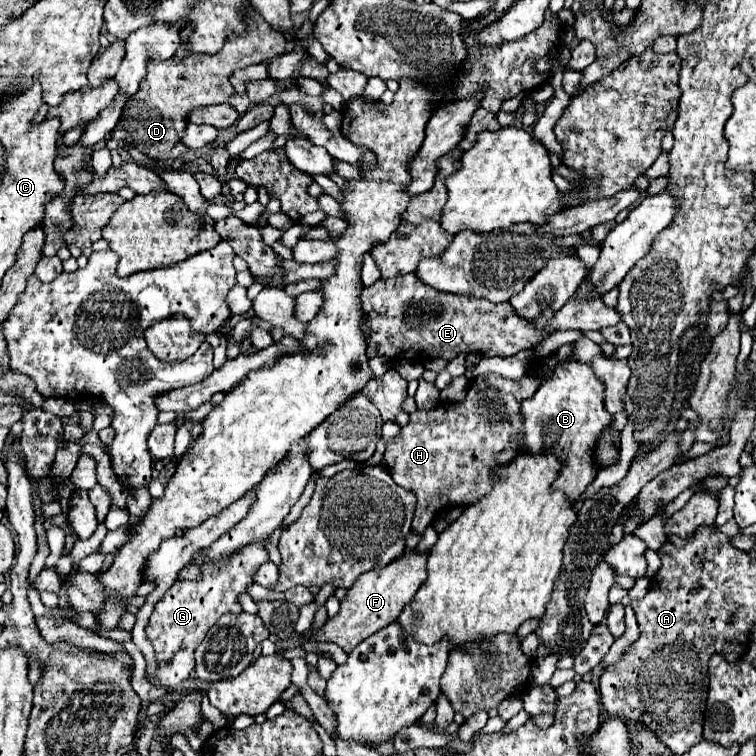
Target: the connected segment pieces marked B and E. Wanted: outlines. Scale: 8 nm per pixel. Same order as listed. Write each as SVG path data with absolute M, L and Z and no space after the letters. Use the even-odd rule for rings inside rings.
M568 361L562 369L556 369L554 377L544 381L530 399L522 401L522 419L524 445L518 449L518 453L542 453L546 437L546 447L552 447L548 451L562 461L562 469L558 479L552 483L552 489L562 491L572 503L578 501L586 485L596 477L592 463L596 439L612 421L610 413L604 409L604 385L596 379L588 365L582 365L580 361Z
M414 273L398 279L376 281L362 291L362 307L370 315L370 343L368 343L368 357L384 355L390 359L412 359L416 355L428 357L442 357L452 361L458 353L472 353L480 351L486 357L508 357L522 349L532 349L542 341L542 333L538 333L528 321L520 319L510 303L490 303L486 299L476 297L460 297L444 291L436 291L434 287L418 281Z

